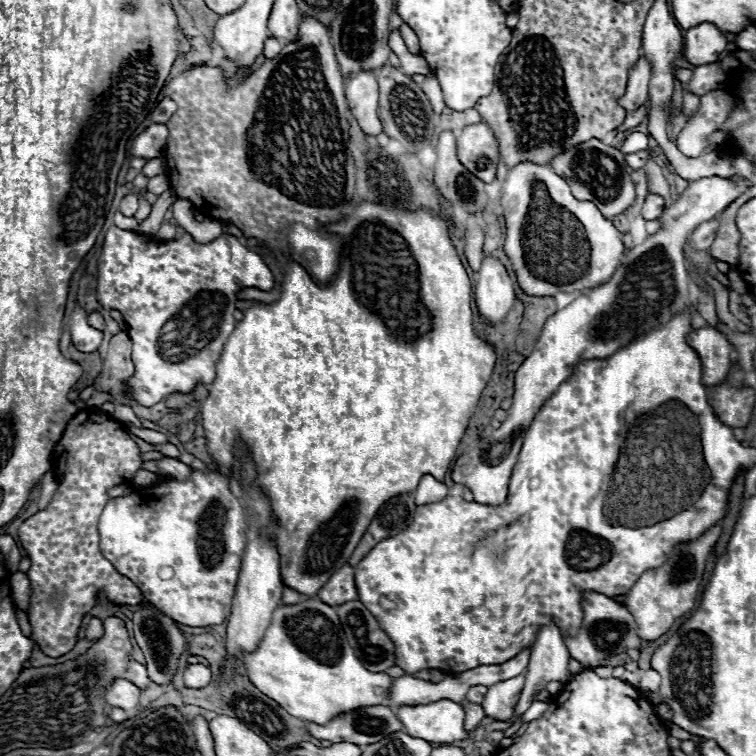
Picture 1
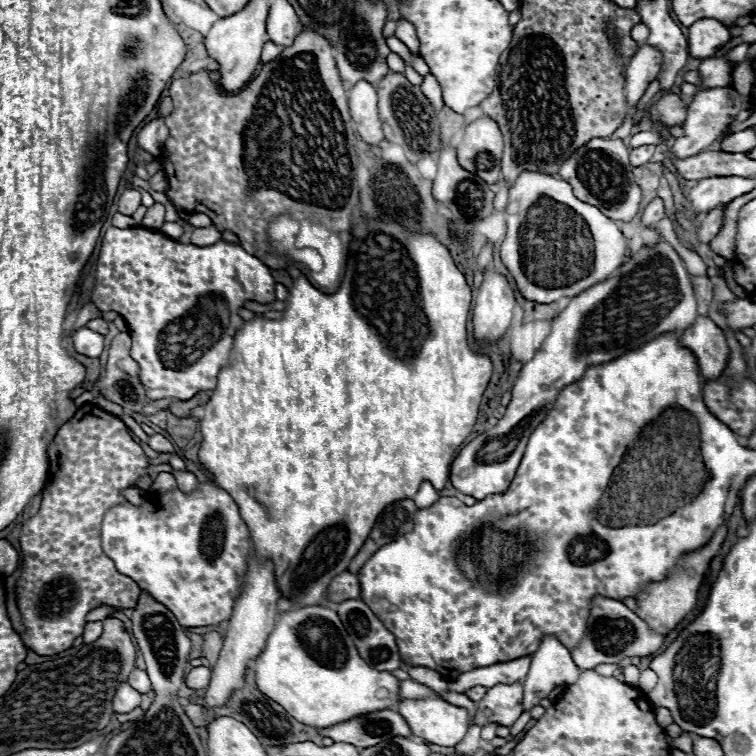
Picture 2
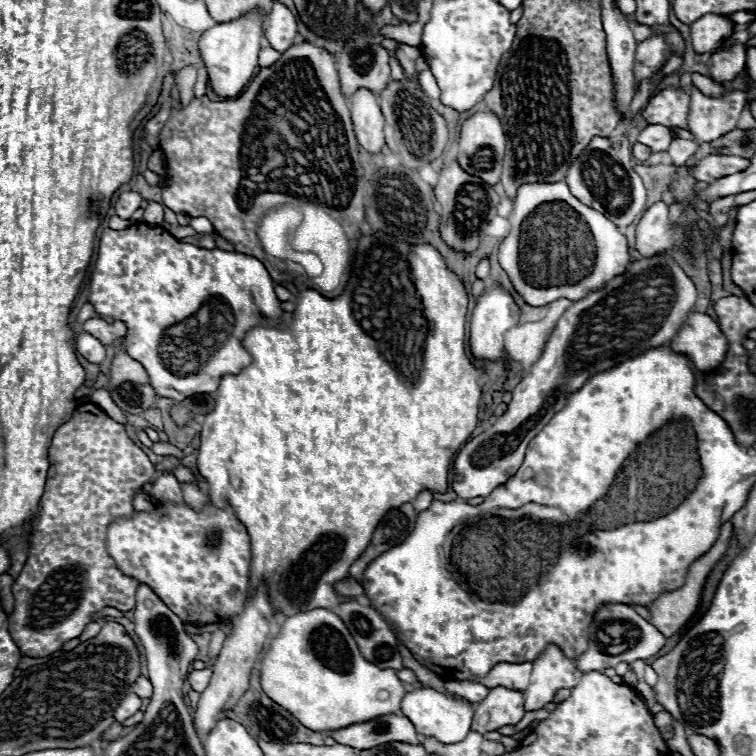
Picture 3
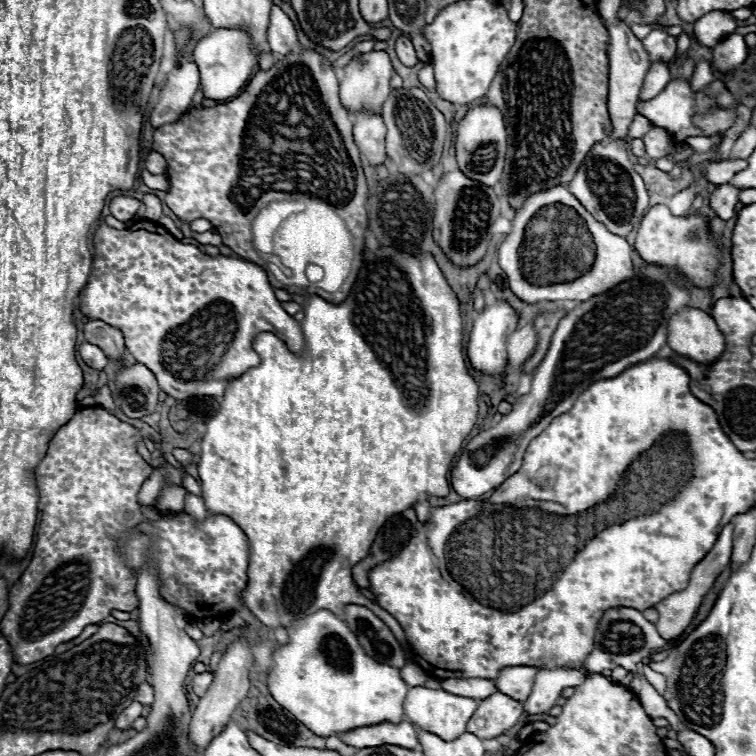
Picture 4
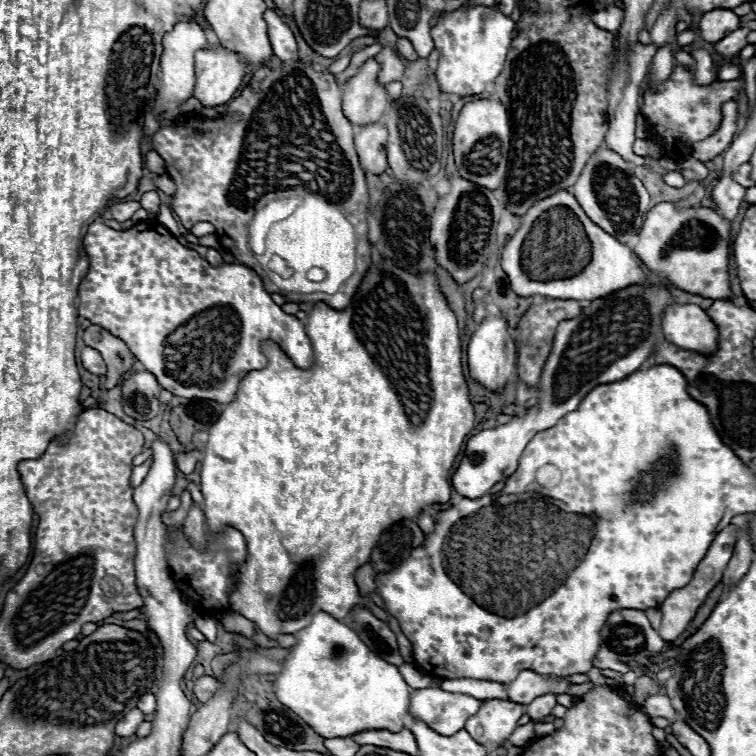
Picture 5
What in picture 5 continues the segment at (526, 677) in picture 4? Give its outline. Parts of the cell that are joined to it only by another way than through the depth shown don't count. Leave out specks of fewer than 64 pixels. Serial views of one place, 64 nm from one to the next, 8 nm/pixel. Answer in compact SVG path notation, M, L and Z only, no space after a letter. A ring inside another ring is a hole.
M524 670L518 674L518 678L512 684L506 684L506 690L508 690L508 696L512 702L530 704L536 696L544 696L544 692L552 692L556 696L566 694L566 690L570 686L574 686L574 682L546 678L532 670Z

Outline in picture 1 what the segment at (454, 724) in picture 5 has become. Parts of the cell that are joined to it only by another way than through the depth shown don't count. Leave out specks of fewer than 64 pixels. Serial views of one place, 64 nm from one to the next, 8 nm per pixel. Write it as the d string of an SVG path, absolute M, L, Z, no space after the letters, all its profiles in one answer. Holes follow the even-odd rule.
M452 700L396 708L406 732L432 744L454 744L466 738L464 708Z

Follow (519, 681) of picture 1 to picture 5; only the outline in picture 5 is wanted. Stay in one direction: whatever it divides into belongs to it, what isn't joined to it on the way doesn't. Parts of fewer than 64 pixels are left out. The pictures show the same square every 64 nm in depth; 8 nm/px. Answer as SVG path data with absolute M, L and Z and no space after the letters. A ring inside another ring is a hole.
M484 700L480 710L466 720L466 732L480 744L504 746L510 734L518 728L524 706L504 700Z

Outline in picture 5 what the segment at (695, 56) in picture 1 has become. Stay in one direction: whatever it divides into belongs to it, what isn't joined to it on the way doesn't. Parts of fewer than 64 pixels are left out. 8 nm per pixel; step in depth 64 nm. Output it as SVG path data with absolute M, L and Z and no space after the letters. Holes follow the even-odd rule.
M714 8L702 16L698 28L704 40L718 42L724 36L728 36L728 32L734 32L738 26L740 26L740 16L736 16L732 10L726 8Z

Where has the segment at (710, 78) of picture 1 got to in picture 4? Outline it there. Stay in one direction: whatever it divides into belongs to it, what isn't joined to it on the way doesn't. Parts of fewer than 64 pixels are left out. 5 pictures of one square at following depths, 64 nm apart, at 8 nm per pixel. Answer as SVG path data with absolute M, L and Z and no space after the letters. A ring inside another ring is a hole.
M730 34L718 46L714 46L712 66L716 66L720 74L732 72L746 60L746 54L748 54L748 48L744 38L740 34Z

